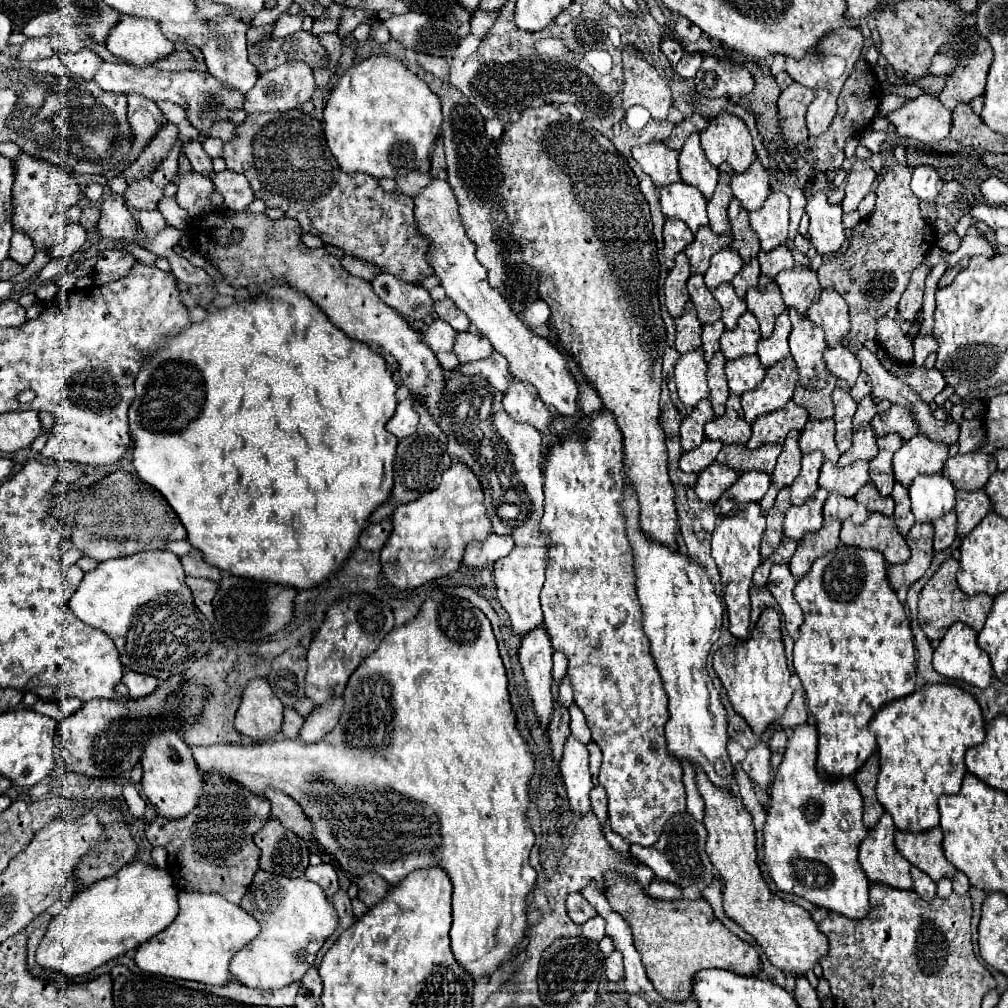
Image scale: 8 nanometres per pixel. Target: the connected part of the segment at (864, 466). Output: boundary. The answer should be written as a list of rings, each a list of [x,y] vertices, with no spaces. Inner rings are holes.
[[[825,460],[821,466],[819,486],[825,490],[837,490],[843,496],[855,496],[857,490],[867,484],[869,480],[869,462],[853,462],[845,468],[839,468],[837,464]]]

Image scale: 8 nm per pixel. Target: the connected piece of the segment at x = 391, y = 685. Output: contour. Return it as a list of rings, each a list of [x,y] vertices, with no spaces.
[[[445,596],[441,600],[429,598],[423,602],[419,614],[407,622],[405,626],[399,626],[391,630],[379,644],[379,648],[367,656],[359,668],[351,674],[345,694],[345,714],[341,714],[339,724],[329,732],[327,738],[319,740],[317,744],[299,744],[297,740],[277,740],[277,742],[265,742],[255,746],[231,746],[231,744],[215,744],[215,746],[195,746],[193,760],[199,766],[199,770],[207,772],[223,772],[231,776],[233,780],[239,780],[245,788],[251,792],[257,792],[259,796],[267,786],[273,786],[285,794],[289,794],[295,802],[301,804],[305,816],[313,824],[313,836],[319,842],[319,846],[333,854],[333,858],[339,862],[339,866],[349,874],[369,874],[375,872],[383,876],[391,886],[399,884],[409,872],[417,868],[427,866],[441,866],[449,874],[453,882],[452,893],[452,917],[451,946],[455,958],[459,958],[459,964],[471,972],[473,978],[479,976],[491,976],[497,966],[511,958],[511,950],[515,944],[521,942],[527,930],[527,894],[531,892],[535,884],[535,870],[529,866],[529,852],[535,844],[535,834],[525,822],[525,812],[529,806],[529,778],[533,776],[533,756],[527,748],[527,742],[519,736],[515,728],[515,714],[511,710],[509,692],[507,692],[507,676],[505,668],[501,666],[501,656],[497,650],[497,640],[493,636],[491,624],[485,618],[481,610],[477,610],[471,602],[457,598],[457,596]]]

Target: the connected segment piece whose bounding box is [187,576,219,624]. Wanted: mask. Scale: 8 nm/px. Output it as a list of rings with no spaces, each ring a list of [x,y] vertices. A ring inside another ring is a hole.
[[[187,576],[187,586],[191,588],[193,592],[193,598],[195,598],[195,604],[197,608],[207,616],[207,620],[213,624],[215,622],[215,614],[213,614],[213,598],[217,594],[217,588],[219,584],[213,582],[213,580],[203,580],[203,578],[191,578]]]

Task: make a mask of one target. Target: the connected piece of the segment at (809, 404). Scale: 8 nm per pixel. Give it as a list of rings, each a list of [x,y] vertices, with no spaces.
[[[831,375],[831,381],[821,390],[807,390],[797,386],[793,392],[793,400],[803,406],[809,412],[809,418],[831,418],[834,416],[834,404],[832,401],[832,391],[837,384],[837,377]]]

